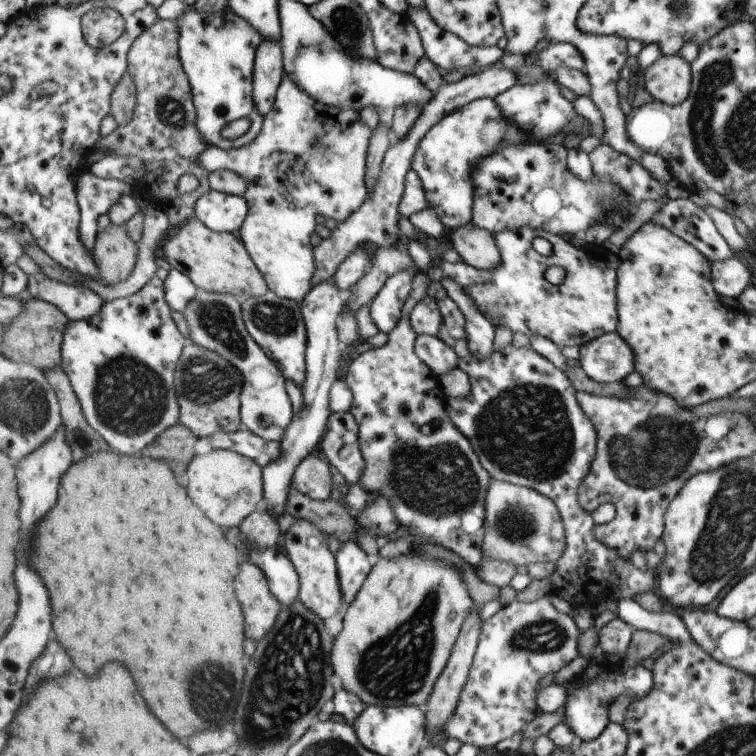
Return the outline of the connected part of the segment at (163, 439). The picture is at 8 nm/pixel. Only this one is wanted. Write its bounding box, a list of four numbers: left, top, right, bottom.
[148,424,198,480]

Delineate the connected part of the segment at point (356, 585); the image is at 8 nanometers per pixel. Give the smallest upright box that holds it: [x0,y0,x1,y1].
[334,540,373,603]

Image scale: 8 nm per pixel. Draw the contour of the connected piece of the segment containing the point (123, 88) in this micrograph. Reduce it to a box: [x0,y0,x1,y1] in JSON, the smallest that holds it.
[110,72,138,126]

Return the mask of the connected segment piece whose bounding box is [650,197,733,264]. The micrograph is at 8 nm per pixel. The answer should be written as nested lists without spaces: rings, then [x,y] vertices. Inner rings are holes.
[[[695,197],[670,199],[667,204],[663,205],[660,210],[651,216],[650,222],[664,227],[666,230],[670,230],[670,232],[673,232],[676,236],[679,236],[682,240],[694,246],[696,250],[699,250],[706,256],[710,264],[712,262],[722,262],[722,260],[733,256],[732,250],[726,244],[726,240],[722,238],[722,235],[718,232],[716,226],[714,226],[714,222],[712,222],[708,213],[697,202]]]

